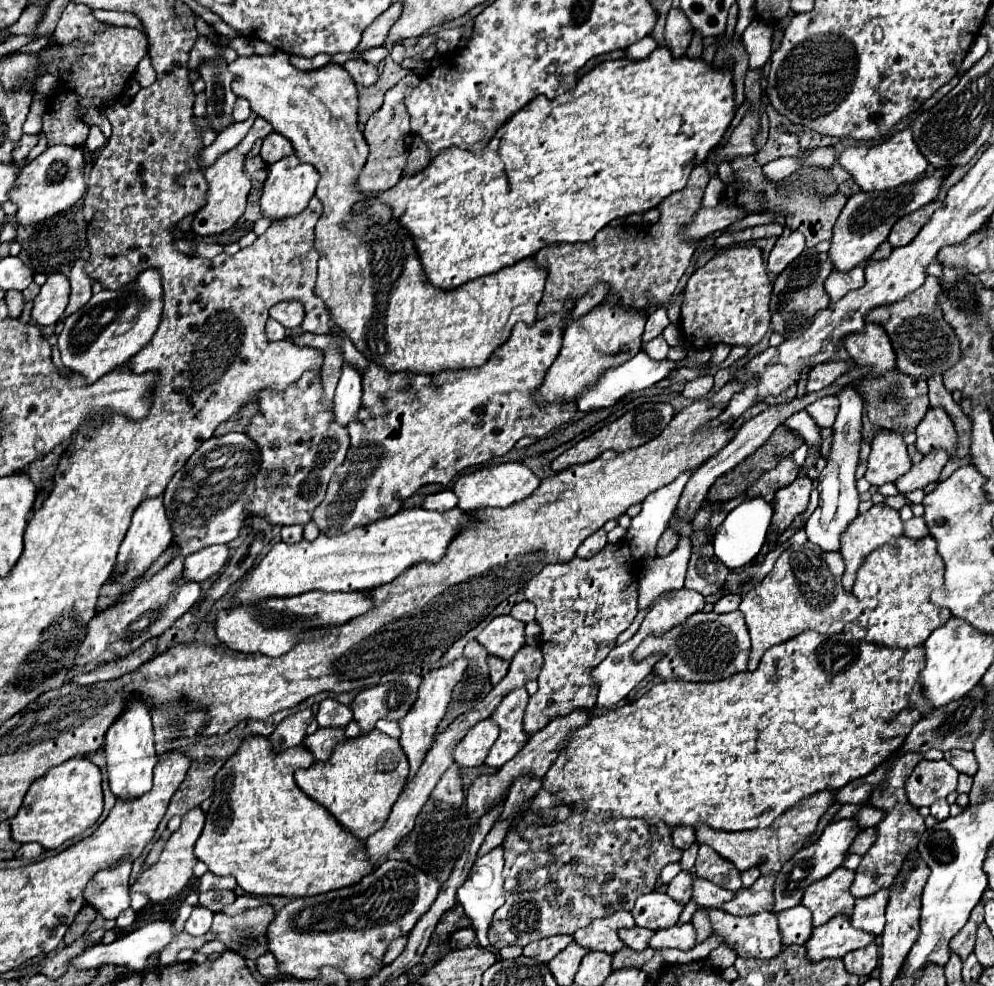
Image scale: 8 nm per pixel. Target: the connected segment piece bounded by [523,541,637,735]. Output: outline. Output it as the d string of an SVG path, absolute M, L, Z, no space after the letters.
M625 541L605 545L595 557L591 559L571 559L569 563L545 565L525 587L527 601L535 603L537 607L537 623L541 625L541 639L539 647L545 657L545 665L537 677L539 691L529 697L529 705L525 709L525 733L533 735L547 727L555 717L565 717L575 709L589 711L593 707L593 697L597 689L593 689L593 679L589 673L595 665L599 665L609 649L615 645L615 639L621 631L625 631L635 615L637 615L637 575L635 565L629 555L629 547Z

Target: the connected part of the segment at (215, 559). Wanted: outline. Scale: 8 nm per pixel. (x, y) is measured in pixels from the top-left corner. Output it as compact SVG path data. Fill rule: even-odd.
M213 545L205 547L199 553L193 553L185 559L185 569L183 569L183 579L187 581L205 581L211 575L217 575L223 565L227 563L229 557L229 547L227 545Z

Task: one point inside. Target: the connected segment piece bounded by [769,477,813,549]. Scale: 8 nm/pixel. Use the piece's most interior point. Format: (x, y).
(791, 500)

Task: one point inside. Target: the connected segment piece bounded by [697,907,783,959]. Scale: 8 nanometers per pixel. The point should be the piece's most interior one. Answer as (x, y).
(756, 936)

